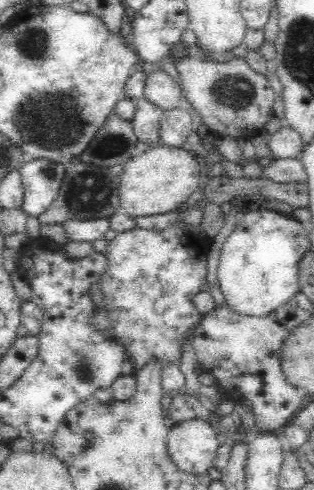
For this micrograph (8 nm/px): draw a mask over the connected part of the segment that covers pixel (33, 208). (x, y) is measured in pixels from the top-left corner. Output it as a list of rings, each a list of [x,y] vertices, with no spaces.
[[[38,158],[24,162],[19,169],[24,186],[21,209],[27,216],[38,217],[57,196],[65,174],[64,166]]]

